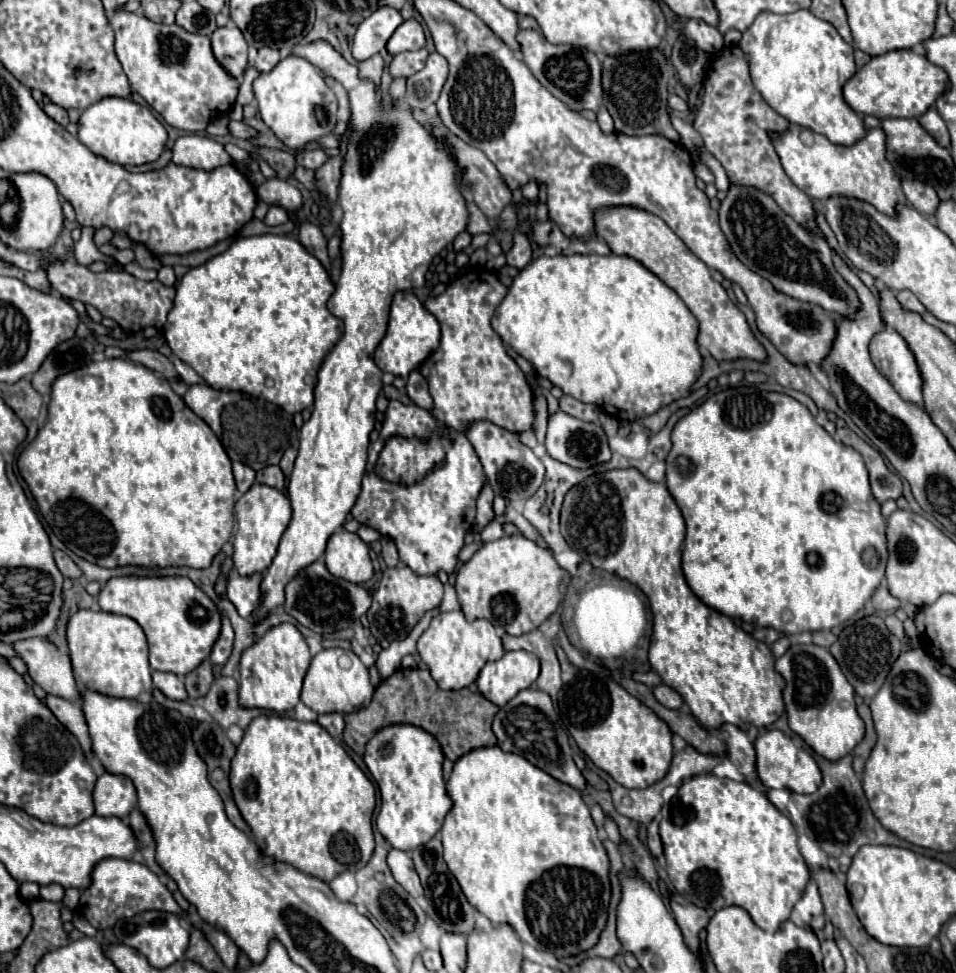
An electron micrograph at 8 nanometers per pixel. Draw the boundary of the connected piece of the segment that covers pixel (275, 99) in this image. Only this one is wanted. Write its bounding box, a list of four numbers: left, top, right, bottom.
[254,55,336,149]

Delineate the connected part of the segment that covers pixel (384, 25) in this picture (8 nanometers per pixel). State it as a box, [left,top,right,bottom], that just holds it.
[352,7,404,61]

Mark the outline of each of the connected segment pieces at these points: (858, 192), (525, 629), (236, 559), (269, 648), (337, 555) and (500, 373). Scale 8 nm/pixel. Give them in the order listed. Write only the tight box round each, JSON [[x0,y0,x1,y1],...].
[[770,125,900,215],[456,535,564,635],[232,483,292,575],[240,623,310,713],[326,529,374,585],[420,269,532,433]]

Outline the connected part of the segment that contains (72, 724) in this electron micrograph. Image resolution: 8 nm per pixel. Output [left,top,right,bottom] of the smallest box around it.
[44,695,90,757]

